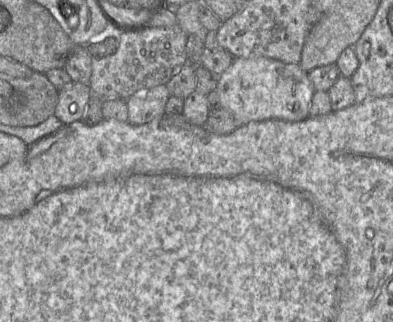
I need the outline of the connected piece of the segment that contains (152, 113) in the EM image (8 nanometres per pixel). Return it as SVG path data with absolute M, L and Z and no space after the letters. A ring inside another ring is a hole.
M166 84L141 90L128 99L128 122L142 125L165 114L165 107L170 97Z

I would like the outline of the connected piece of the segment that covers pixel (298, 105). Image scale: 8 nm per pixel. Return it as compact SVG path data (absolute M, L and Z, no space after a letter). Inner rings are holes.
M263 56L234 58L218 77L216 88L221 108L229 111L238 126L254 121L279 119L302 121L310 117L314 86L299 64L286 64Z

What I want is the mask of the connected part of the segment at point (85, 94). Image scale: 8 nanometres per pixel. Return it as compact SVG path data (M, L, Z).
M72 82L58 93L55 115L64 125L81 120L94 93L89 85Z

